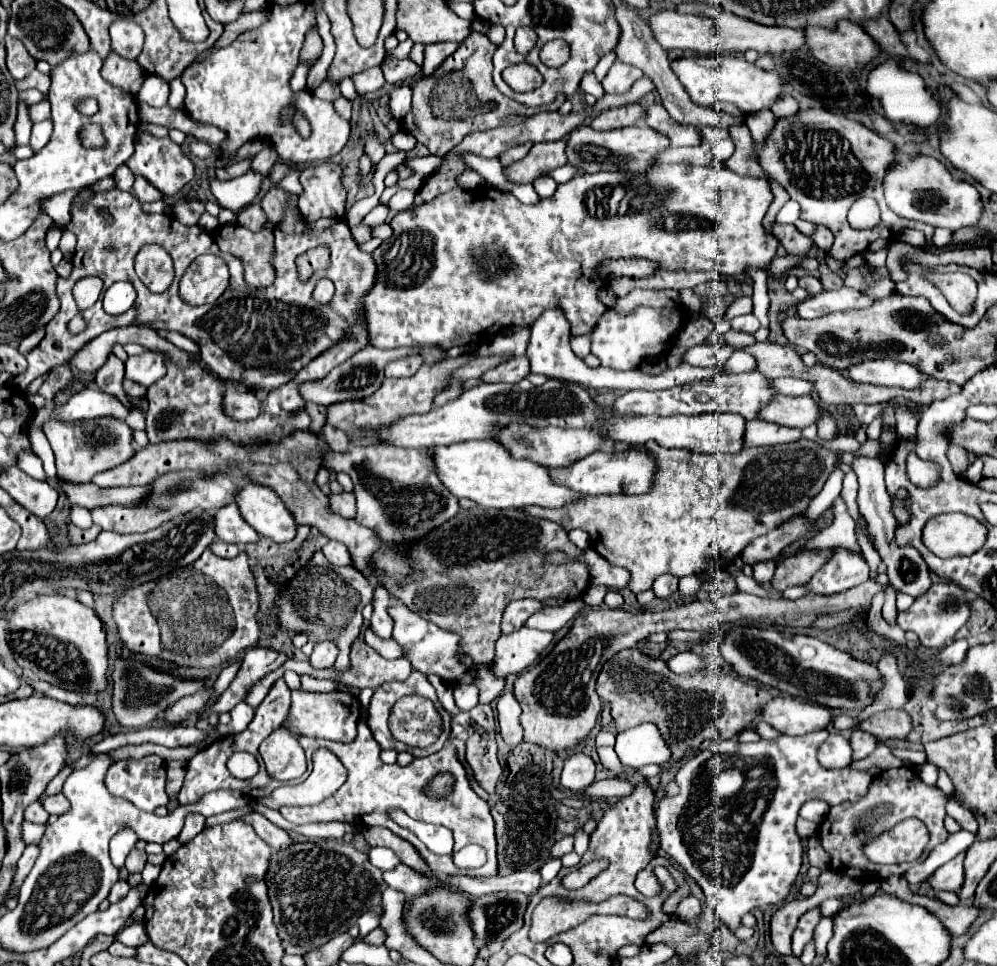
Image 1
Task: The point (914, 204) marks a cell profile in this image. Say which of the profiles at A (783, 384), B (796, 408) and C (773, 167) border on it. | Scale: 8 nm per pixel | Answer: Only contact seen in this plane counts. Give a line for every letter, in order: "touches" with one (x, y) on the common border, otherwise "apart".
A: apart
B: apart
C: touches (892, 209)

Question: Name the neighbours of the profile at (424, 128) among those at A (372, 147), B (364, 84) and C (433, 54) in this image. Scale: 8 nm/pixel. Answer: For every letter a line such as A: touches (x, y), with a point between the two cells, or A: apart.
A: apart
B: apart
C: touches (443, 62)

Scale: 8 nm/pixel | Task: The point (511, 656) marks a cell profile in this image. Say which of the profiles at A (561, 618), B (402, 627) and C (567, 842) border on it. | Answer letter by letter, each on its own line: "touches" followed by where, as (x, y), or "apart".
A: touches (540, 629)
B: touches (496, 673)
C: apart

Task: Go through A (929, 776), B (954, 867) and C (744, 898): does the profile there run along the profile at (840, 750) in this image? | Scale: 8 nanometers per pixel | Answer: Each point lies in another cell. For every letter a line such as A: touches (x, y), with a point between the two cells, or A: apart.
A: apart
B: apart
C: touches (819, 760)

